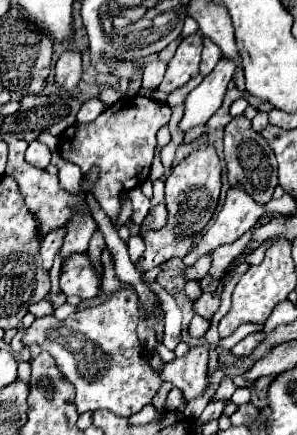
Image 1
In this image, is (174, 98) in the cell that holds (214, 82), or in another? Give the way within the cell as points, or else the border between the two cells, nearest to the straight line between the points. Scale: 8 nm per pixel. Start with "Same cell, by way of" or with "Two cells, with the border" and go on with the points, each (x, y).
Two cells, with the border (184, 104), (187, 95), (201, 84), (205, 76)

